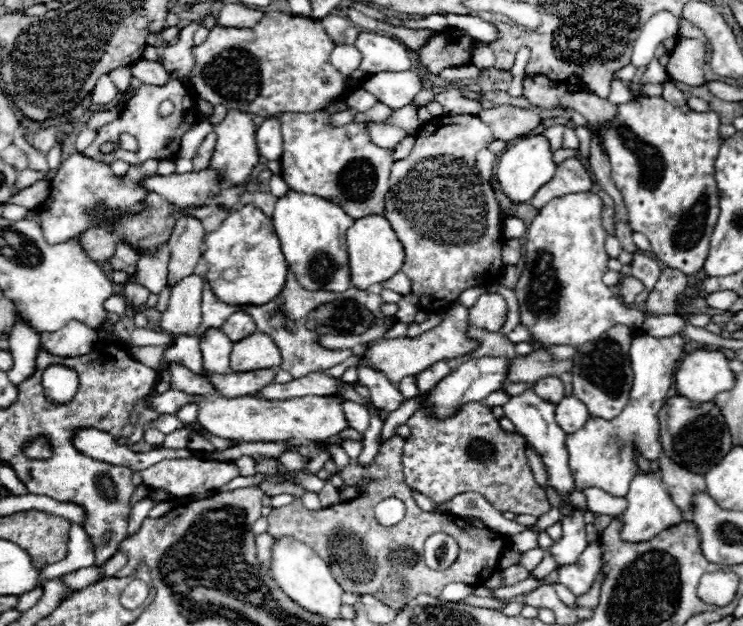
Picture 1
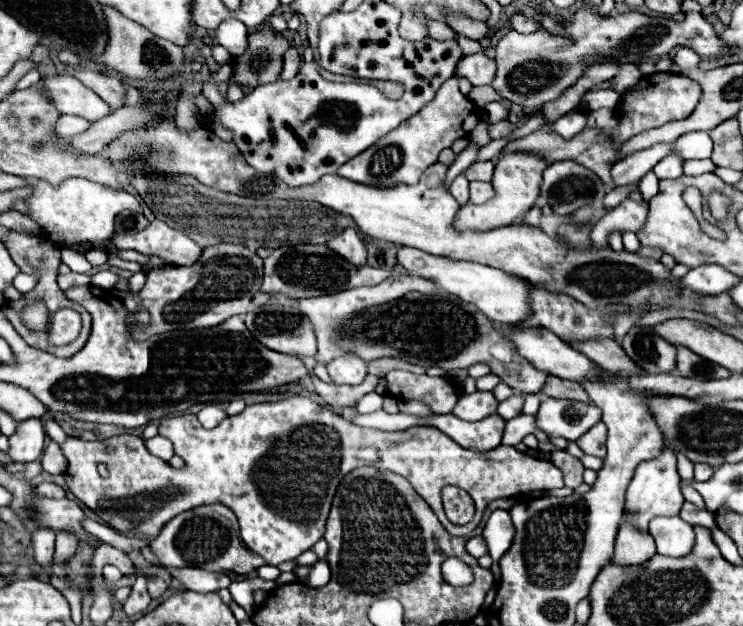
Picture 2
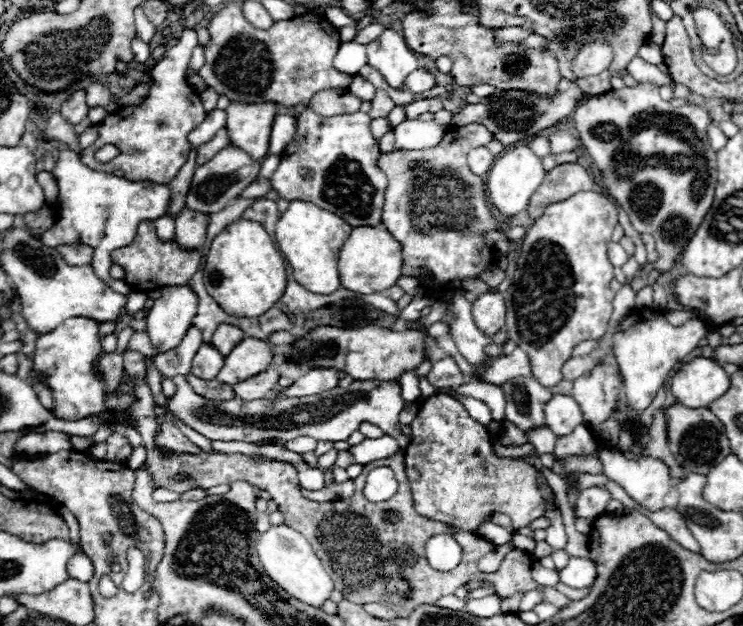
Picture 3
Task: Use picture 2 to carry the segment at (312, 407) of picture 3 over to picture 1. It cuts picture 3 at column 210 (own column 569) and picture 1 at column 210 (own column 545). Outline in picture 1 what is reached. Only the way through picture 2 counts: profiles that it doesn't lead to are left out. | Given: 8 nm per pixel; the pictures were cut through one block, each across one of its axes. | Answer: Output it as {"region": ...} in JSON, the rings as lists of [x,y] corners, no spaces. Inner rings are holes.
{"region":[[[254,396],[238,398],[204,398],[198,404],[200,424],[218,438],[240,442],[284,442],[284,440],[326,440],[344,428],[348,420],[338,398],[304,396],[300,400],[256,400]]]}

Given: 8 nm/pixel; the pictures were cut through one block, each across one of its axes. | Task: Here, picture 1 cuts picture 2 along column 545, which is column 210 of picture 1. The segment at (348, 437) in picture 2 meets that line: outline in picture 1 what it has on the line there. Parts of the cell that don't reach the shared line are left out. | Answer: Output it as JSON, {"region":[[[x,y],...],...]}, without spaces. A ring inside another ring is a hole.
{"region":[[[178,458],[178,460],[162,460],[146,470],[140,472],[144,486],[154,488],[154,490],[166,490],[174,498],[186,498],[192,494],[202,494],[208,490],[216,490],[230,482],[232,478],[240,476],[240,470],[234,462],[204,462],[198,458]]]}

